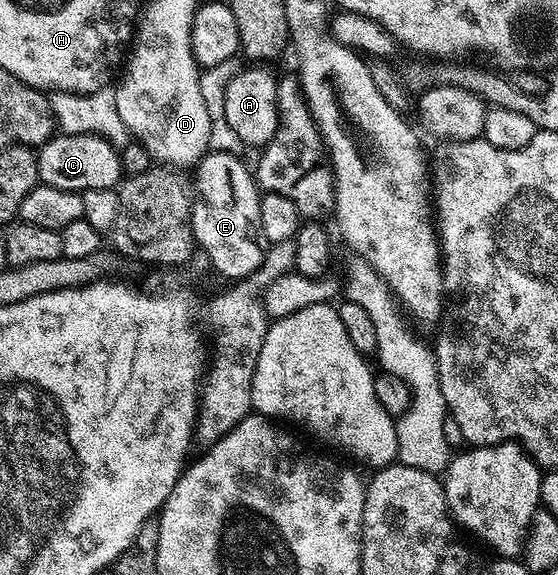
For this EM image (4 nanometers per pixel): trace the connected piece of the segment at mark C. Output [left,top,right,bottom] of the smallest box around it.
[38,133,124,191]

